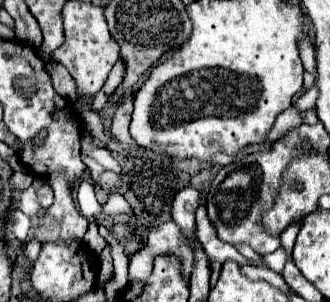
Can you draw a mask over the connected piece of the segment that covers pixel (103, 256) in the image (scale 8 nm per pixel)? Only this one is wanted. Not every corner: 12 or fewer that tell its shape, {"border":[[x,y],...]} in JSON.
{"border":[[111,244],[103,248],[99,254],[99,286],[113,272],[111,260]]}

